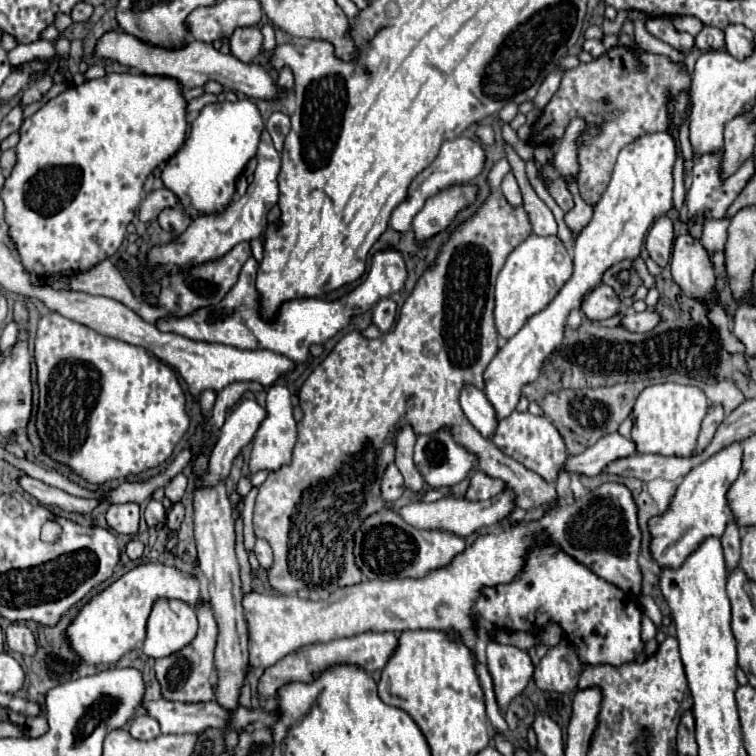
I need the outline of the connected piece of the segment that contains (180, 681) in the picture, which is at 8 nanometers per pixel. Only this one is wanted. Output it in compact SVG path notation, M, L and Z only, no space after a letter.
M202 600L196 606L198 614L198 634L196 638L184 646L180 652L174 652L172 656L164 656L156 660L156 676L162 686L162 696L166 700L178 700L178 702L208 702L214 698L214 690L210 684L210 676L214 672L214 648L216 648L216 636L218 636L218 626L212 614L212 606L208 600Z

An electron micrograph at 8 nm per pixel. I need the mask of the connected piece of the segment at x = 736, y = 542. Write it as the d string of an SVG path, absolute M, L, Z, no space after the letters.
M730 522L726 526L726 532L720 538L722 542L722 550L724 550L724 560L726 560L726 568L732 570L738 566L740 560L740 530L734 522Z

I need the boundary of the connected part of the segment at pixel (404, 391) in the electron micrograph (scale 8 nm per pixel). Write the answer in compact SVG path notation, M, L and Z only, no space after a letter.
M492 190L490 196L484 200L484 204L464 222L460 222L454 232L450 234L448 242L440 248L434 264L418 278L412 294L404 300L402 308L400 308L400 316L398 316L398 322L396 322L396 328L386 332L386 334L380 334L376 340L368 340L364 338L360 332L348 332L334 348L332 352L312 370L312 374L306 378L306 382L302 384L300 388L300 408L302 408L302 420L298 422L298 440L294 444L294 450L292 450L292 460L290 464L286 464L284 468L278 468L276 472L270 472L268 478L262 482L262 486L258 488L258 496L256 496L256 506L254 506L254 532L256 532L256 538L262 538L266 540L272 550L274 550L274 564L272 568L268 570L268 582L274 590L278 590L280 594L296 594L300 588L308 588L308 590L320 590L320 592L334 592L338 588L344 588L344 586L352 586L352 584L358 584L362 580L362 572L360 568L356 568L356 560L354 560L354 534L356 534L356 528L360 528L360 524L372 516L372 512L380 512L384 508L384 500L380 496L380 480L382 480L382 474L386 470L386 466L390 462L394 462L394 446L396 446L396 432L404 426L410 426L414 432L420 432L420 434L432 434L432 432L438 432L440 428L450 428L450 432L454 434L456 442L460 442L462 446L466 446L470 452L474 452L478 458L480 458L480 470L486 472L488 476L492 478L502 478L506 482L508 488L514 488L516 490L516 496L518 496L518 506L522 510L530 510L530 508L536 508L536 506L544 506L544 504L550 504L556 500L556 488L554 484L548 484L544 478L540 478L536 472L524 468L520 462L512 460L510 456L502 454L502 450L488 438L482 438L480 432L476 432L476 428L472 428L472 424L468 424L468 418L464 416L462 408L460 408L460 402L458 402L458 396L460 396L460 390L468 384L472 386L478 386L480 390L484 390L484 370L486 366L490 364L490 360L494 358L494 352L498 350L498 334L496 334L496 328L494 328L494 282L496 282L496 276L500 272L500 268L504 266L504 260L508 258L508 254L520 244L524 242L532 232L532 226L530 226L530 220L528 220L528 214L524 210L524 206L512 206L508 204L508 200L504 198L504 194L500 190Z

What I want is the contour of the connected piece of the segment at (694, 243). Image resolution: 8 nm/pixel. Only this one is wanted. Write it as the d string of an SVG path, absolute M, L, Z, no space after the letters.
M690 234L674 240L670 258L672 278L692 298L708 298L714 294L714 266L700 240Z

